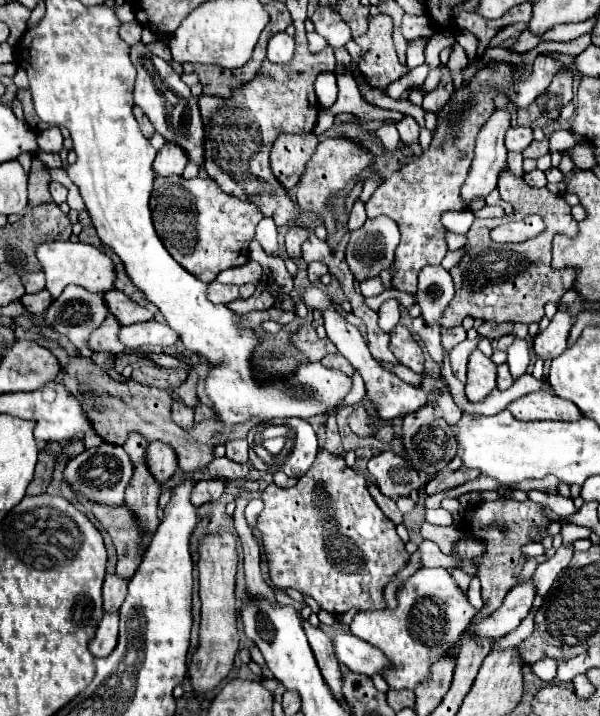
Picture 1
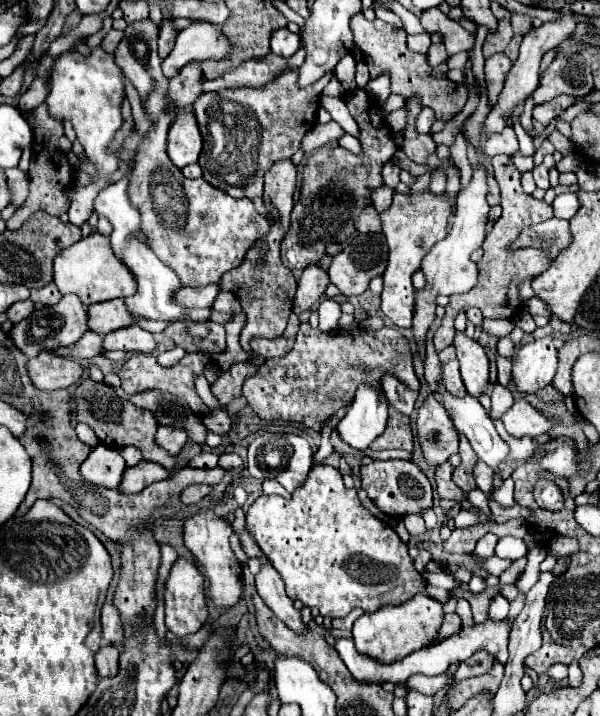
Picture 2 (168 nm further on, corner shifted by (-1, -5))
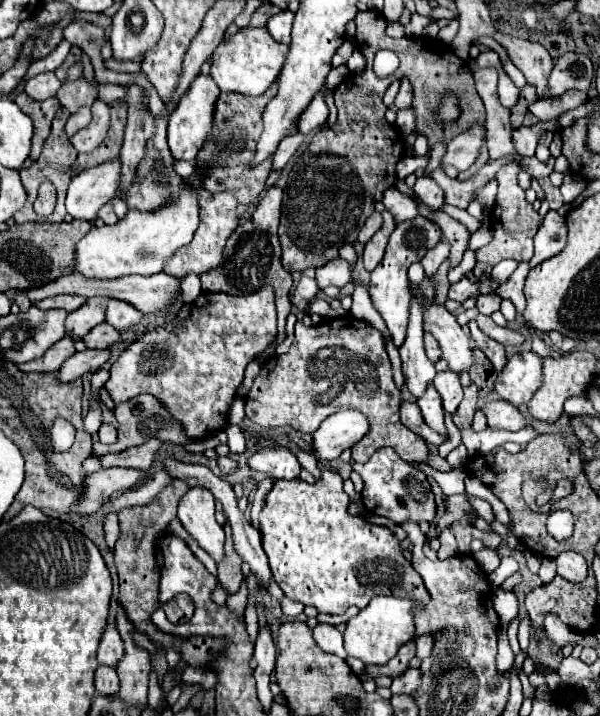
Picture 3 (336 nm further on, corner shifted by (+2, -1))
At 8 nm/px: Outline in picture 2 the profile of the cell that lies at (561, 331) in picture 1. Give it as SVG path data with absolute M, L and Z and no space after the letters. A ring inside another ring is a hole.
M553 333L519 347L513 361L513 383L519 391L535 393L549 385L557 373L557 347Z

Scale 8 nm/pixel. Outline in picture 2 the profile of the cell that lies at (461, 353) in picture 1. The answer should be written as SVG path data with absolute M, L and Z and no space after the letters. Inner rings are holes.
M453 359L453 361L443 365L443 381L445 381L445 387L453 395L457 395L457 397L467 395L467 389L463 385L463 379L461 379L461 373L459 373L459 361L457 359Z

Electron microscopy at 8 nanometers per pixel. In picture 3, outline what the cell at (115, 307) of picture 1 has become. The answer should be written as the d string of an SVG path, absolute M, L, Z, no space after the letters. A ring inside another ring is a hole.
M92 297L80 309L72 311L64 323L66 331L70 335L74 335L76 339L82 339L94 325L104 323L106 301L108 301L108 297Z

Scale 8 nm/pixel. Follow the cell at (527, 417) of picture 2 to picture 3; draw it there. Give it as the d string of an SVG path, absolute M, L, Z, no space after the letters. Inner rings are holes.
M490 401L482 407L482 413L486 415L488 427L492 427L492 429L520 431L524 427L524 417L508 401Z

